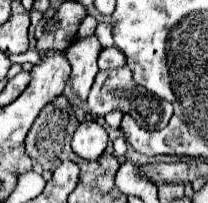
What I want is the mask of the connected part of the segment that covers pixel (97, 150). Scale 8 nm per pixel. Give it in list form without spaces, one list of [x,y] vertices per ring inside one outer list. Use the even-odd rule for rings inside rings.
[[[94,120],[80,122],[72,138],[72,150],[84,160],[98,160],[106,150],[106,144],[108,144],[108,134]]]

